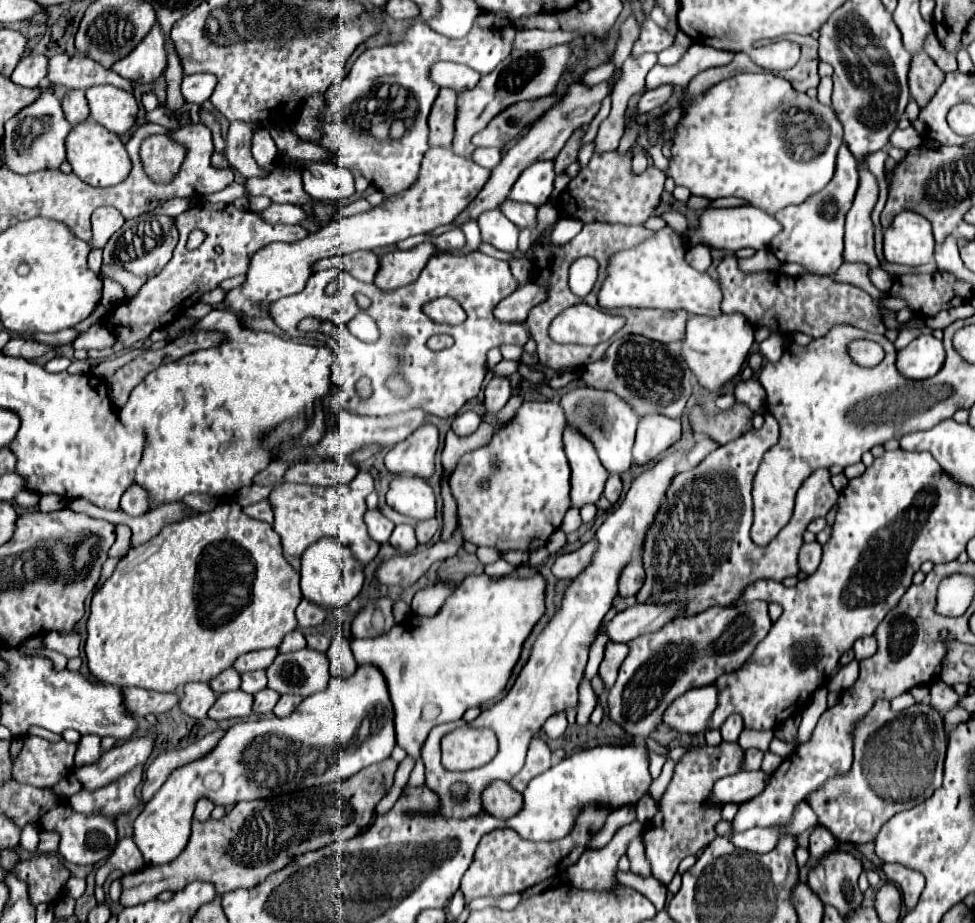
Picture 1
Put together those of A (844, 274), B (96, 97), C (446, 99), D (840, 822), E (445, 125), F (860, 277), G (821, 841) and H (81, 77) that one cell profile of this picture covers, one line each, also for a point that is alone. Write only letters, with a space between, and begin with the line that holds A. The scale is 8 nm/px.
A F
B
C E
D
G
H

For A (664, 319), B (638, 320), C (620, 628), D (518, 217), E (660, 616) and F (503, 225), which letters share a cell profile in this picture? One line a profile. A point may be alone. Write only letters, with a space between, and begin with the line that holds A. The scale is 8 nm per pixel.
A B
C E
D
F

